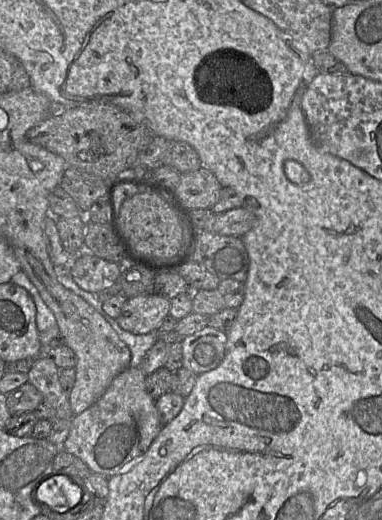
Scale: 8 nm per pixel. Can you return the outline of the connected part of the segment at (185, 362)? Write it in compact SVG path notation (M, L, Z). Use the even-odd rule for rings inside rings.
M211 326L181 339L182 366L197 375L215 369L225 356L227 333Z

